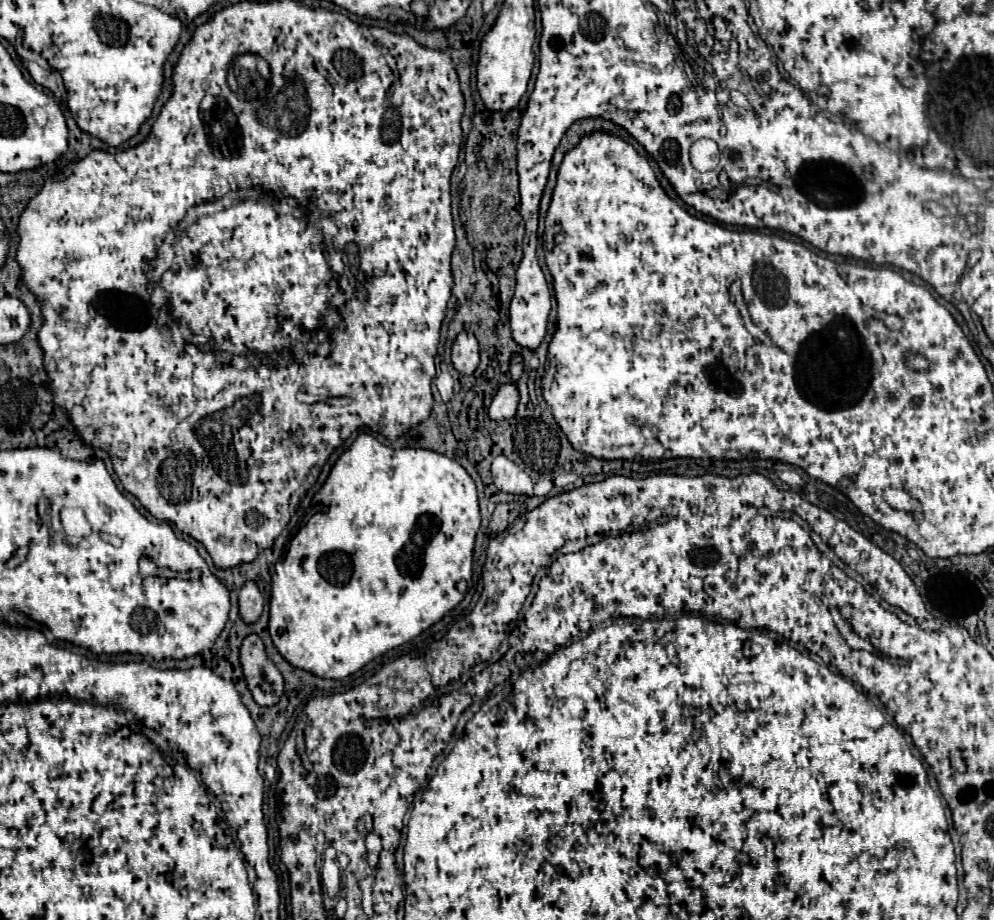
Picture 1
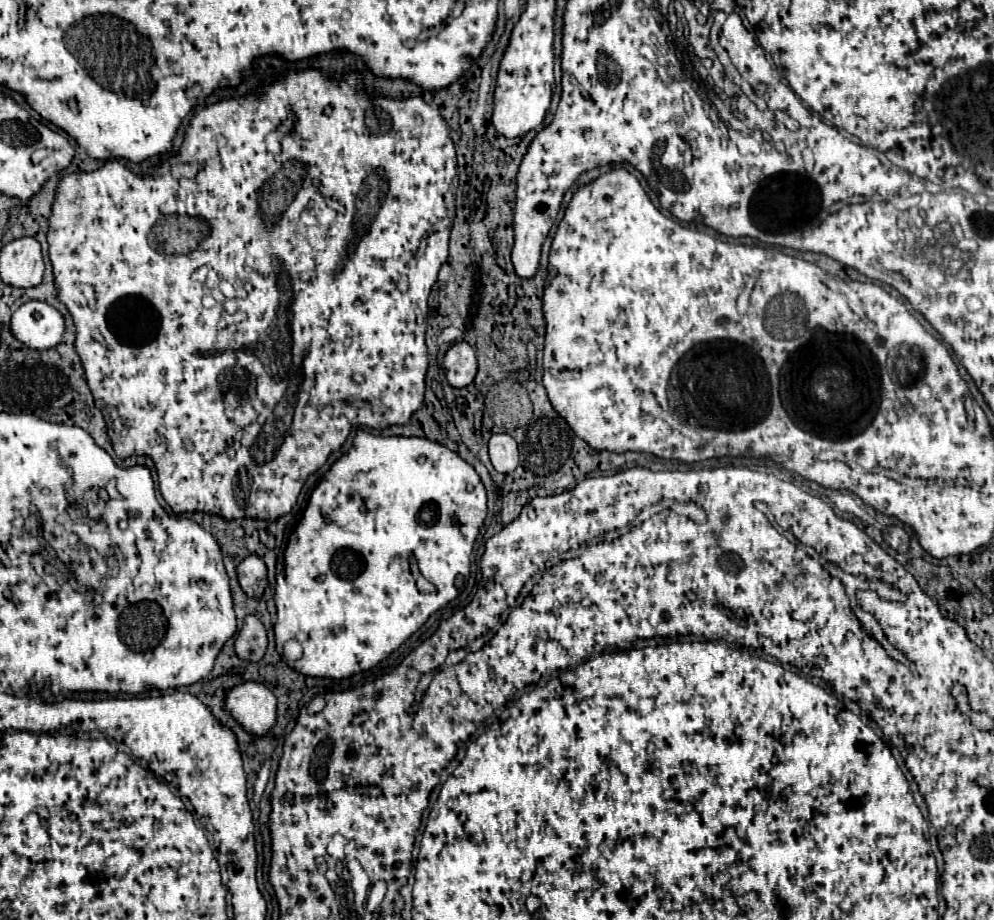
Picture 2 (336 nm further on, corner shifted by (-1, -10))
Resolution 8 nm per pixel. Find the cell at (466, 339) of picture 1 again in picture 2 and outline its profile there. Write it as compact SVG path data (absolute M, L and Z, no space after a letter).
M467 341L455 343L443 359L443 369L449 385L453 387L467 387L473 383L477 373L477 359L475 349Z

